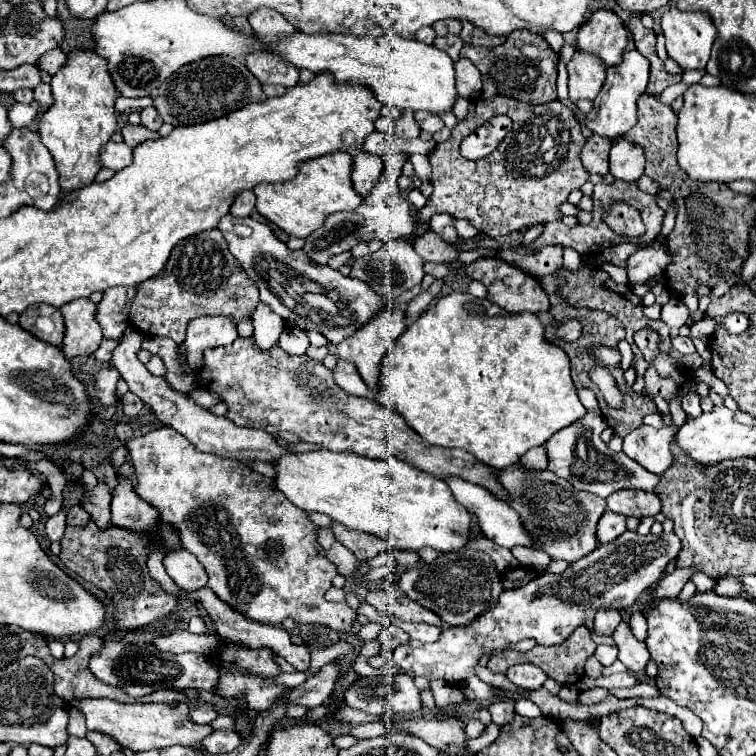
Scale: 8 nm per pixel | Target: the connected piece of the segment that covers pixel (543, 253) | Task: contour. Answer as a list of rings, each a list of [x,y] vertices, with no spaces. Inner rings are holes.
[[[544,246],[538,252],[524,252],[524,250],[510,250],[504,248],[496,254],[498,258],[506,260],[508,264],[514,264],[522,268],[524,272],[532,276],[544,276],[544,274],[554,274],[556,268],[562,266],[562,246]]]

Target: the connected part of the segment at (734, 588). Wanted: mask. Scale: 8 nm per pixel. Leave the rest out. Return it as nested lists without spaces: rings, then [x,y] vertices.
[[[730,574],[720,576],[716,580],[712,592],[718,594],[718,596],[744,596],[744,598],[748,598],[748,594],[742,590],[742,584],[738,582],[738,578],[736,576],[730,576]]]

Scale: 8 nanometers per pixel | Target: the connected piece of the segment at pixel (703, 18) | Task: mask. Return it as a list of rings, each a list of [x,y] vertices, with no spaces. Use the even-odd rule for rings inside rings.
[[[668,8],[662,16],[668,56],[684,70],[706,70],[716,28],[706,12],[680,12]]]

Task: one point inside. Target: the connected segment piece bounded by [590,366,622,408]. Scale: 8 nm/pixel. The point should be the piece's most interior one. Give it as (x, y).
(600, 376)

